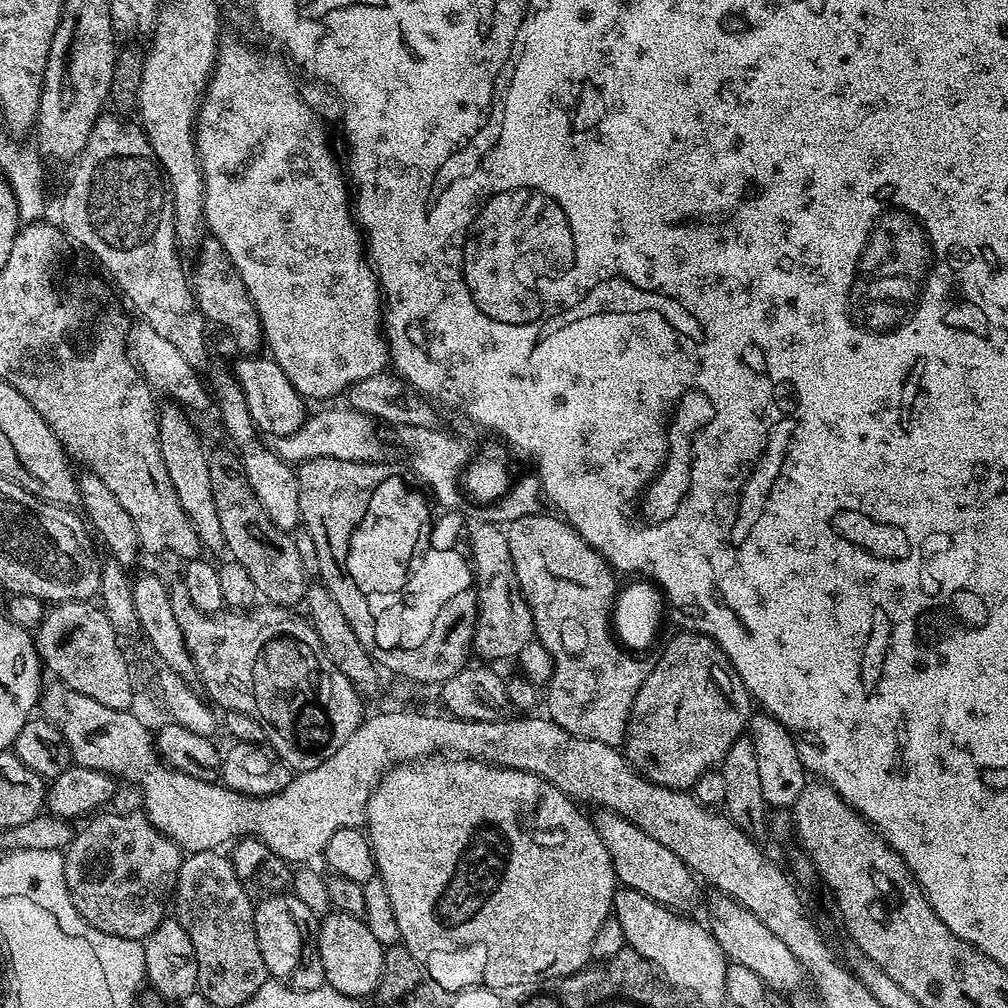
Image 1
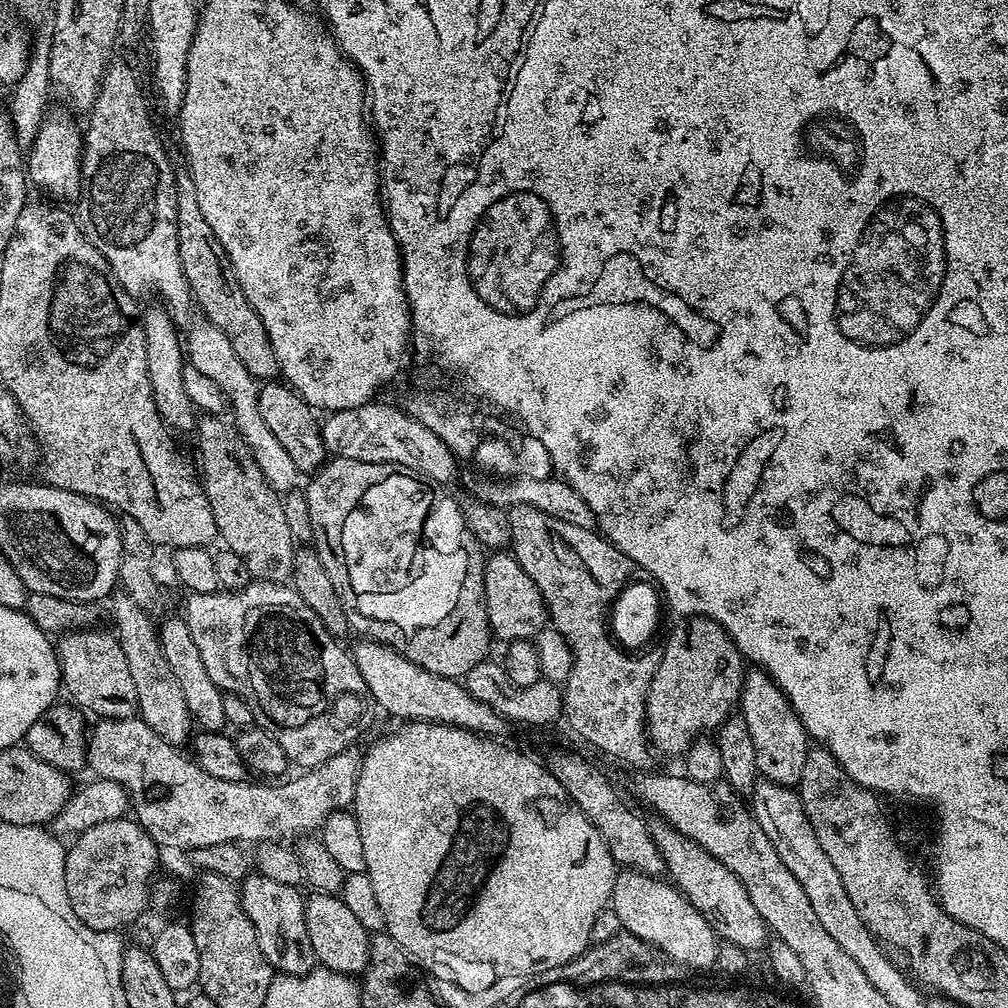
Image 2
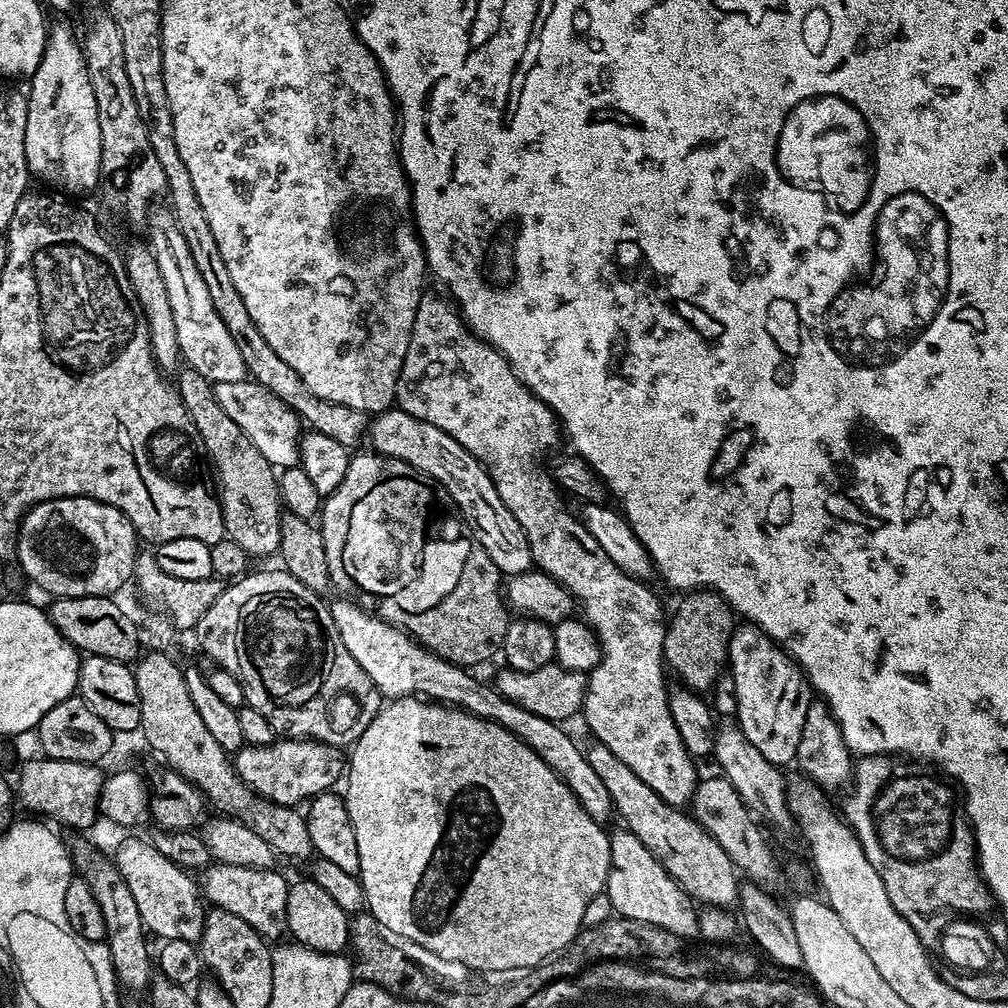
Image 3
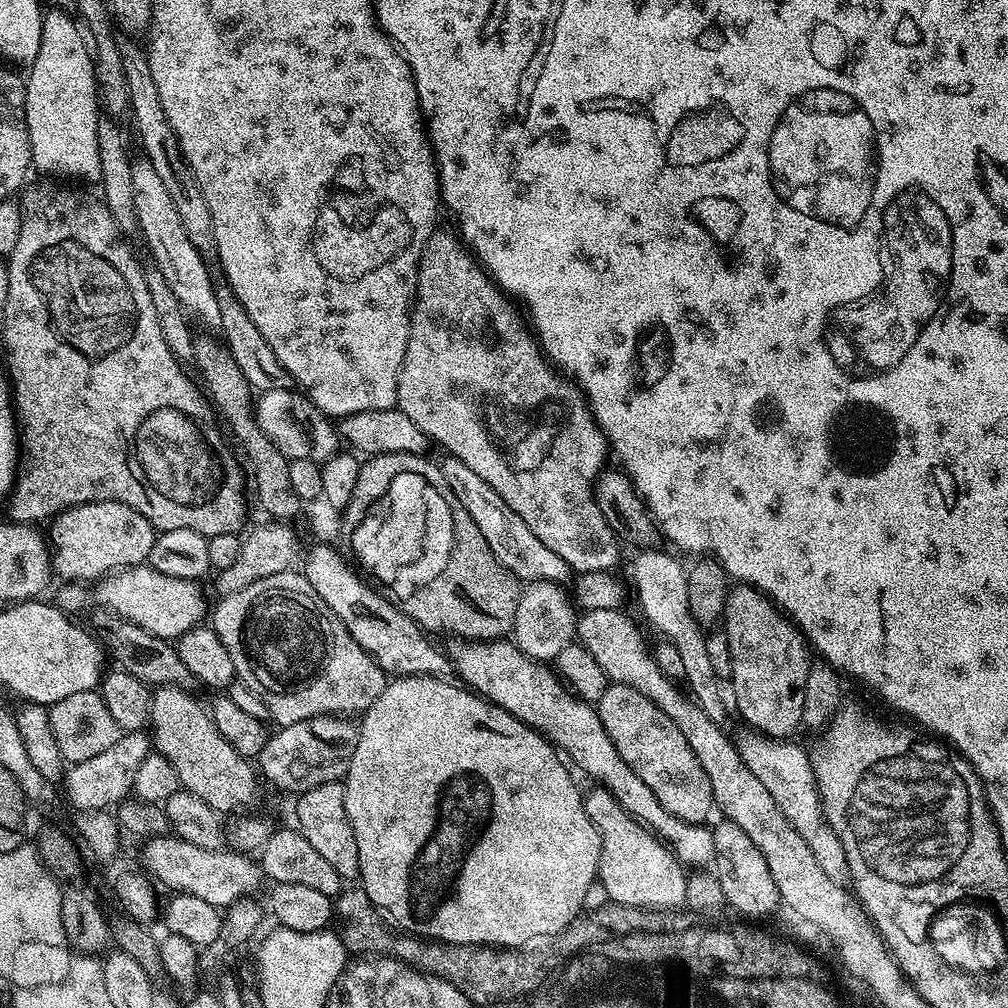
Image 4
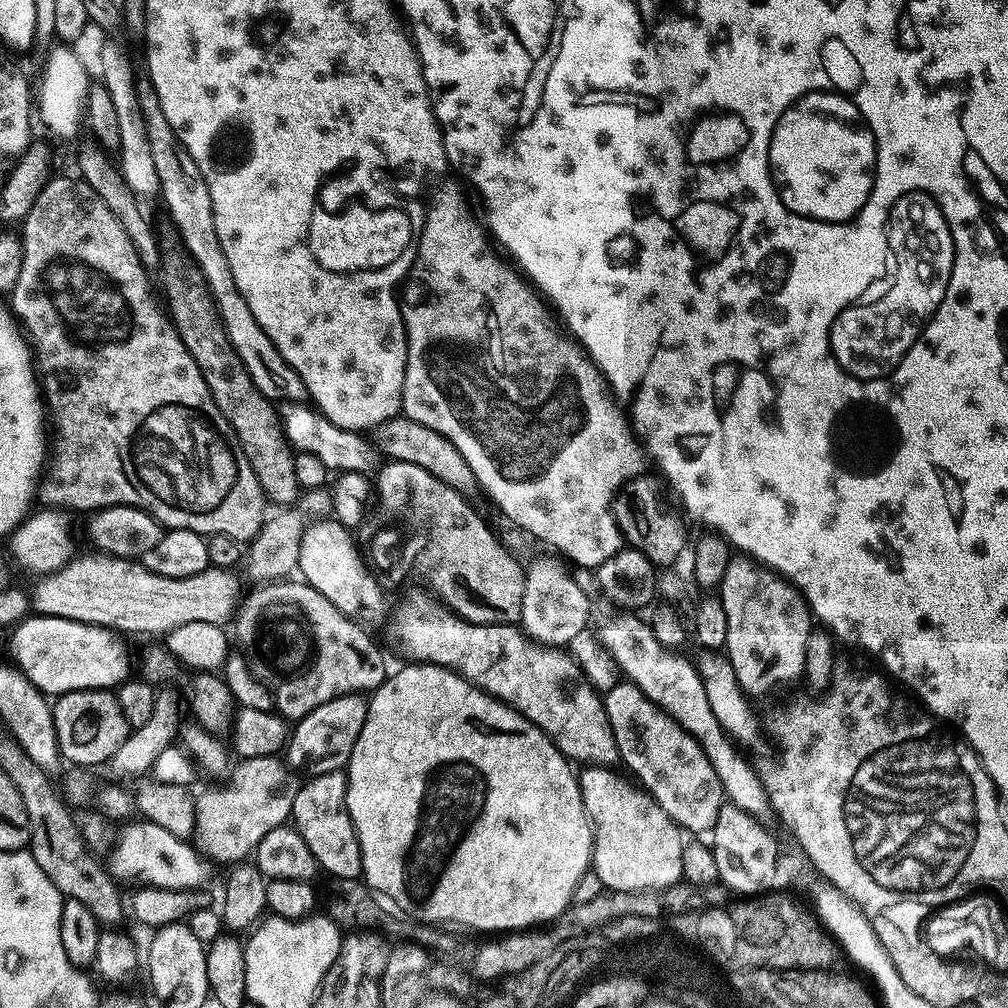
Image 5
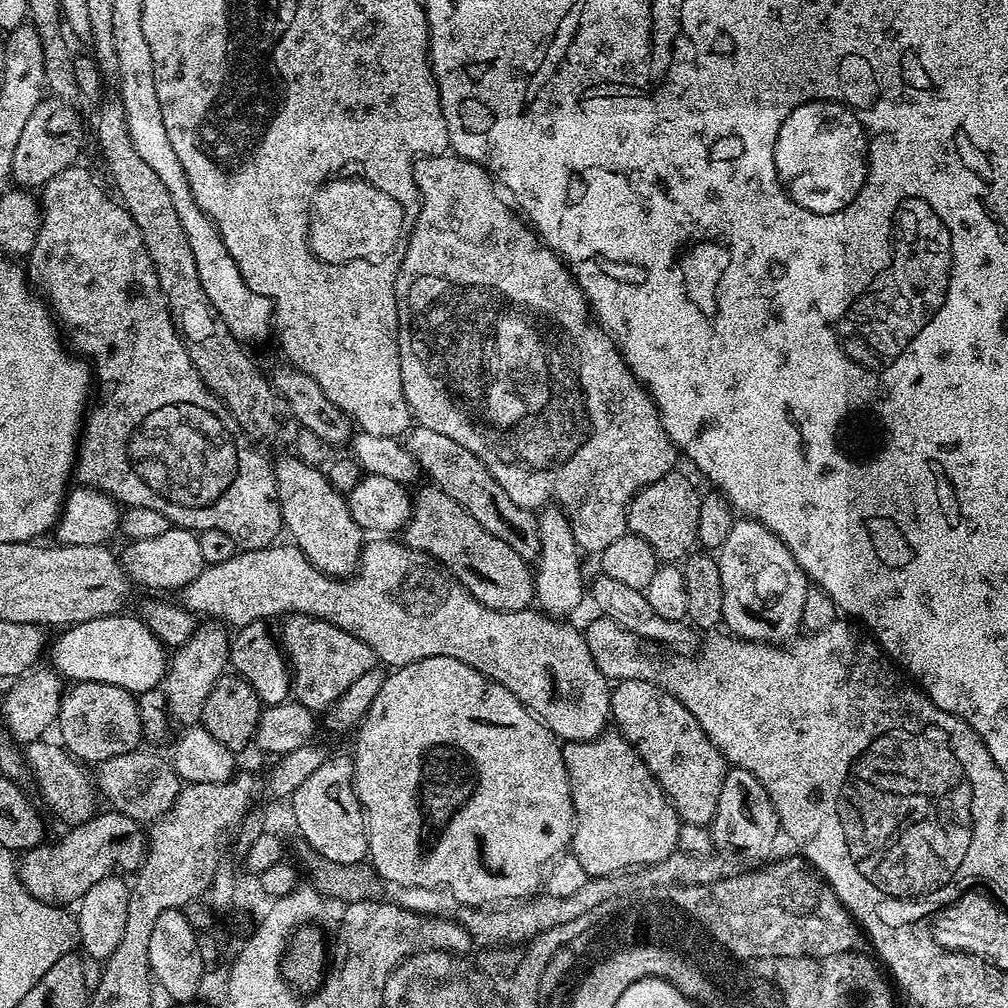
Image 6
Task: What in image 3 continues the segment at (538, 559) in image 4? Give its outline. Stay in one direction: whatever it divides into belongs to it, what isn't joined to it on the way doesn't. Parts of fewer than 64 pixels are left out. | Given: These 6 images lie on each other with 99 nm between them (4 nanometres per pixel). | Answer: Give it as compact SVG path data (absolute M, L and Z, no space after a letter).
M391 408L379 413L371 421L368 440L371 440L371 449L375 453L405 461L439 487L444 487L449 498L456 503L457 510L464 515L464 520L472 531L469 532L471 539L475 540L482 550L486 550L489 560L500 568L505 577L511 578L533 571L530 542L522 526L518 526L518 518L514 518L514 514L506 510L506 502L498 498L498 490L486 467L474 459L456 439L399 408Z

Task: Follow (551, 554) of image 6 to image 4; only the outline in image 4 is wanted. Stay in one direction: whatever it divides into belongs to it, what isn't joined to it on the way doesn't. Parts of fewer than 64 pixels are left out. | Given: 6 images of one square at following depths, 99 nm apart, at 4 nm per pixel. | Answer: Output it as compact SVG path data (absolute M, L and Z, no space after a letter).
M540 580L529 583L521 591L510 636L532 660L555 661L556 656L562 654L564 647L573 643L578 612L569 593L567 596L564 591L565 589L559 584Z

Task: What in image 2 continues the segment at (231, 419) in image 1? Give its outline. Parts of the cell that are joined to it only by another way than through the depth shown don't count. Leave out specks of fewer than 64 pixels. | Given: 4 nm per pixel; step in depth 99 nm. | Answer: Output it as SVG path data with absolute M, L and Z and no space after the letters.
M197 318L188 332L188 338L186 334L186 360L191 367L213 380L224 391L224 399L230 409L230 416L232 412L233 418L236 419L235 431L247 442L248 449L254 454L269 486L279 494L292 492L297 487L296 479L298 479L294 462L290 454L286 454L282 442L278 442L278 438L270 434L270 426L266 426L258 406L260 397L258 381L250 374L250 370L246 370L246 366L242 366L242 362L238 362L238 354L234 354L234 349L226 339L226 334L222 334L222 330L218 330L207 320Z

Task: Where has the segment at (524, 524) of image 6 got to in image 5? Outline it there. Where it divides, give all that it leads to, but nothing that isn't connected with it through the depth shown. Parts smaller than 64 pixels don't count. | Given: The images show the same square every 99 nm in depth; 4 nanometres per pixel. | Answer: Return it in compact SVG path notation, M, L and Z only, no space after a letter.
M399 415L374 429L376 451L389 461L410 462L414 466L422 466L434 478L438 478L455 492L469 494L476 492L478 485L470 466L466 466L466 458L442 434L430 430L430 426L422 426L422 422L414 422L409 416Z

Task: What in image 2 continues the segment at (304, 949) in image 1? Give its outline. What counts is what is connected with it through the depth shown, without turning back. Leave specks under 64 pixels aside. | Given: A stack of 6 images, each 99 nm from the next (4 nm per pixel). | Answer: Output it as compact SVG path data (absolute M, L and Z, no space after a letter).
M248 874L244 876L238 888L240 904L244 907L244 913L250 918L250 922L256 928L258 946L262 946L262 954L271 962L277 973L286 976L305 976L307 972L317 967L318 961L314 950L308 941L306 926L304 925L305 897L296 893L297 889L290 884L274 882L274 878L261 876L259 874Z

